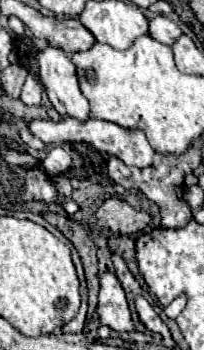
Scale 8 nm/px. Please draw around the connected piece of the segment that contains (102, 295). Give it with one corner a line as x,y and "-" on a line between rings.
105,272
101,276
97,314
99,314
101,324
109,326
111,330
117,330
117,332
133,332
135,330
131,310
125,300
125,292
123,292
119,280
115,278
115,274
111,274
111,272

